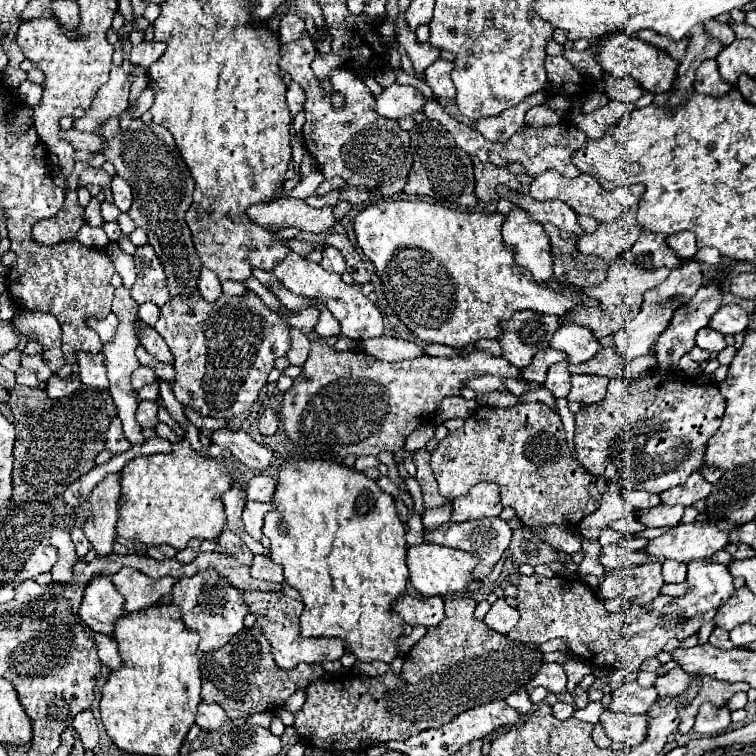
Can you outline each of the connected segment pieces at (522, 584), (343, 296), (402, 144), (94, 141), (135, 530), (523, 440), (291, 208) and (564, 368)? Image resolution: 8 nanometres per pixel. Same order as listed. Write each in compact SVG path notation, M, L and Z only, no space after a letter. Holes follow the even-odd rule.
M696 560L688 564L686 582L690 588L684 596L658 596L646 606L630 606L628 610L610 614L598 600L596 592L578 578L544 578L538 574L522 576L520 572L514 572L508 580L514 580L518 586L516 610L520 612L518 624L506 634L508 638L528 644L542 644L552 638L562 638L568 644L568 654L580 658L592 670L624 668L628 672L636 672L646 658L662 652L664 644L682 630L686 620L724 606L724 602L728 602L732 596L732 590L736 590L724 564Z
M290 252L288 258L284 258L284 262L280 262L280 264L276 266L276 270L272 270L272 274L274 274L292 294L300 294L300 296L308 296L308 298L320 300L320 302L332 312L332 316L340 322L344 336L348 336L348 338L352 338L352 340L382 336L382 316L380 316L378 308L362 294L360 284L348 286L348 284L342 282L342 278L340 278L338 274L326 272L320 264L314 264L314 262L298 256L296 252Z
M304 36L296 42L280 44L278 66L306 92L306 124L302 128L302 136L306 150L316 158L324 178L342 176L350 186L378 188L392 184L396 178L408 176L412 168L408 132L400 128L398 120L390 120L374 112L374 96L370 94L368 86L350 70L334 70L330 78L318 80L310 68L314 54L316 48L312 40ZM336 92L344 96L344 106L340 110L332 106L332 94Z
M126 110L126 114L120 114L120 130L112 140L100 138L98 134L84 134L80 130L62 132L60 136L66 142L70 142L76 150L88 150L88 152L102 150L106 162L114 164L116 176L124 178L132 186L134 202L132 208L128 210L128 216L134 220L138 228L146 230L148 242L152 244L156 256L164 266L170 298L198 292L202 264L192 244L190 228L184 222L184 212L192 204L194 182L174 144L172 134L168 134L164 126L158 126L154 122L146 124L140 118L132 118L132 114L128 114Z
M188 440L180 444L172 444L172 454L154 454L154 456L136 456L122 468L122 494L126 496L126 504L120 510L118 518L118 536L132 540L138 536L146 546L150 544L170 544L176 550L184 550L192 538L198 540L218 540L226 526L222 494L228 492L234 484L234 474L228 466L220 464L214 458L204 458L194 452Z
M518 402L510 408L480 406L472 416L466 418L462 428L448 432L448 436L438 442L436 450L432 452L432 472L440 484L440 494L450 500L464 496L466 490L482 480L498 484L502 506L514 508L516 516L526 528L560 526L566 530L574 530L582 518L600 508L602 496L606 492L606 480L602 478L602 482L596 482L596 476L586 472L572 458L560 416L542 402Z
M276 198L266 204L254 204L248 208L250 220L254 220L260 226L270 228L290 228L296 226L304 232L322 234L328 228L334 226L334 206L324 208L312 208L304 200L298 198Z
M558 362L558 364L550 366L544 386L554 394L554 398L566 398L568 392L570 392L568 362Z

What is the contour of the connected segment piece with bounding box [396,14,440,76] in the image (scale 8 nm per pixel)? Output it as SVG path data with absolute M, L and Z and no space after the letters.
M398 14L396 18L396 32L398 32L398 42L404 46L408 58L412 60L412 68L416 76L422 76L424 70L438 60L440 50L432 48L430 44L420 44L418 42L415 32L409 30L408 25L404 22L402 14Z

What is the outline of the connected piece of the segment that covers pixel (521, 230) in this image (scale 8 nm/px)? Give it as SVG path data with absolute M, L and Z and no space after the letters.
M518 206L506 214L502 226L504 242L514 250L514 260L532 272L536 282L548 282L552 278L550 240L544 228L536 222L528 222L528 214Z

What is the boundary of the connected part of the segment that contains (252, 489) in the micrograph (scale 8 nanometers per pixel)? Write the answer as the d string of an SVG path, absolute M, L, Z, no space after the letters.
M258 474L248 482L248 500L272 502L272 494L276 490L276 480L268 474Z

